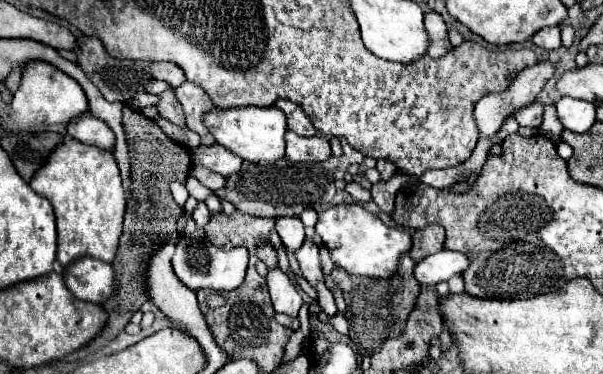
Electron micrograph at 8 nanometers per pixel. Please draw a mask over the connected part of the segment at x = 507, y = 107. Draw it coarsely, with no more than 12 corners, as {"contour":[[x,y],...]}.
{"contour":[[540,61],[517,74],[505,94],[475,106],[481,138],[531,104],[555,67]]}

